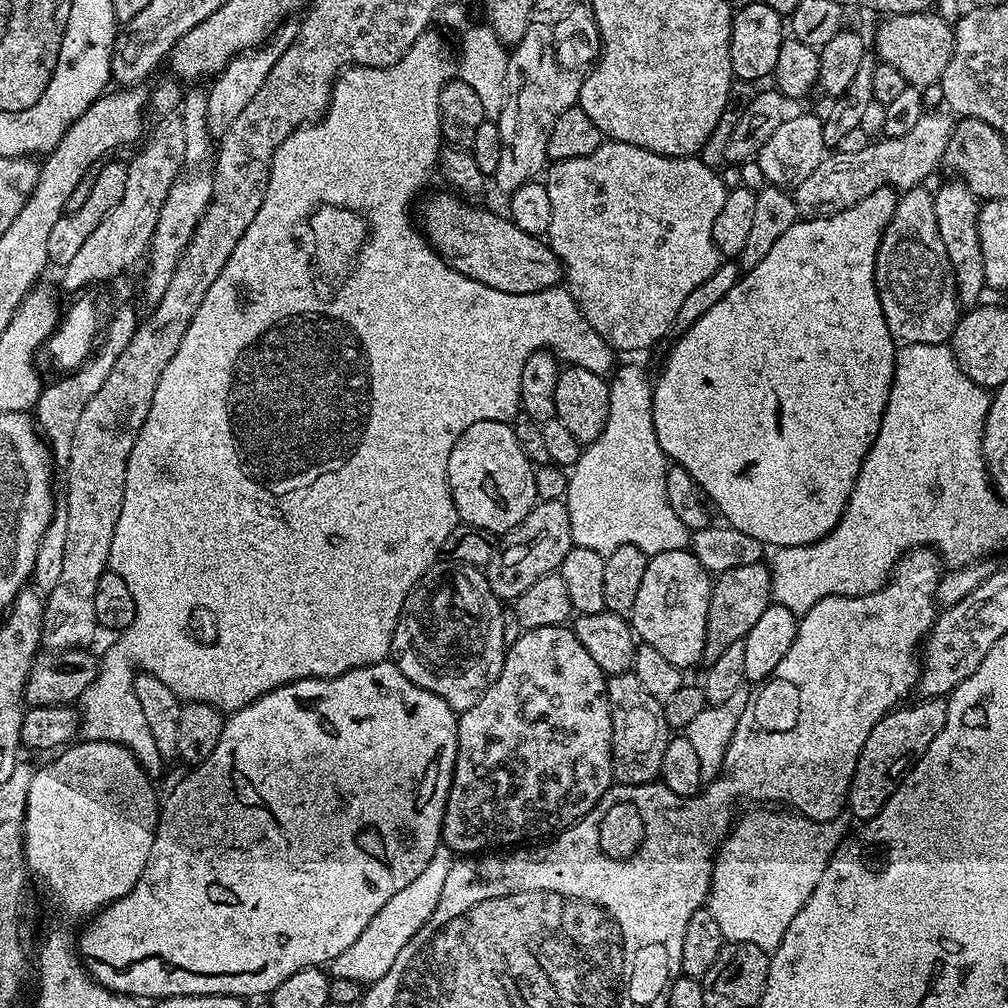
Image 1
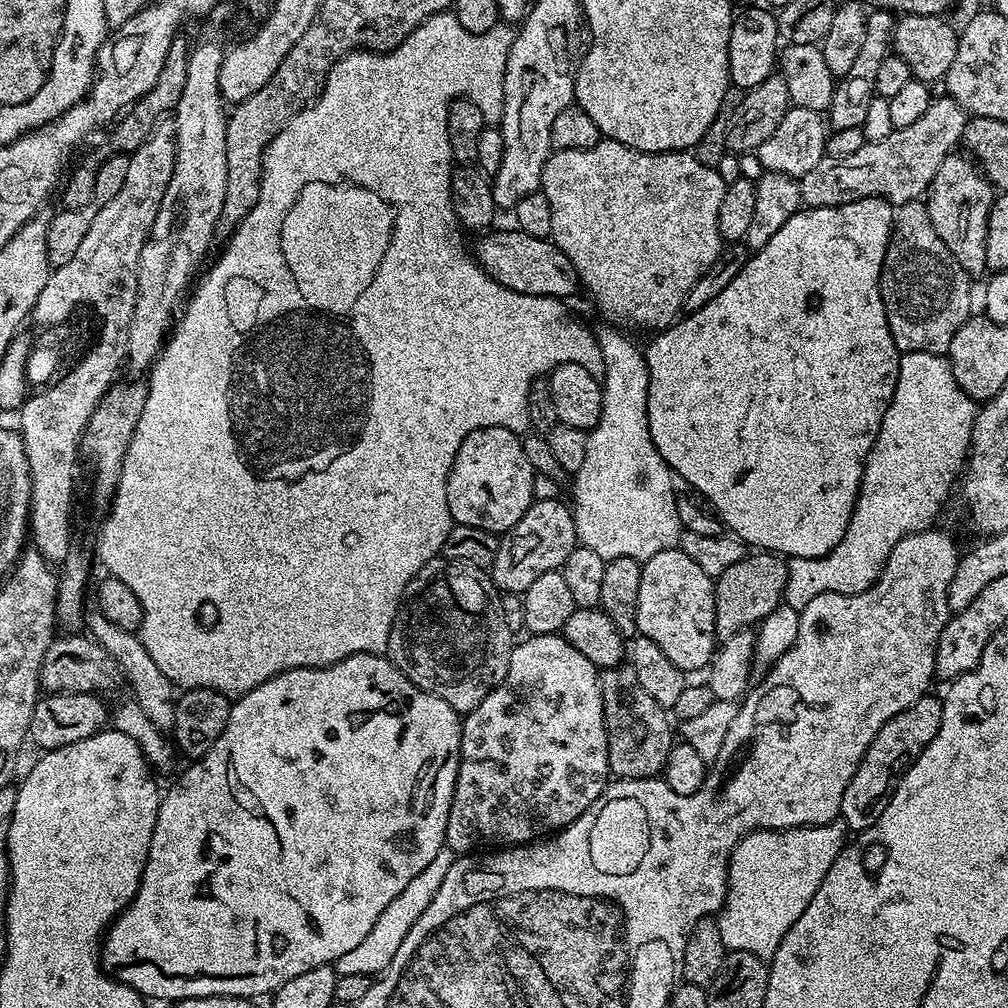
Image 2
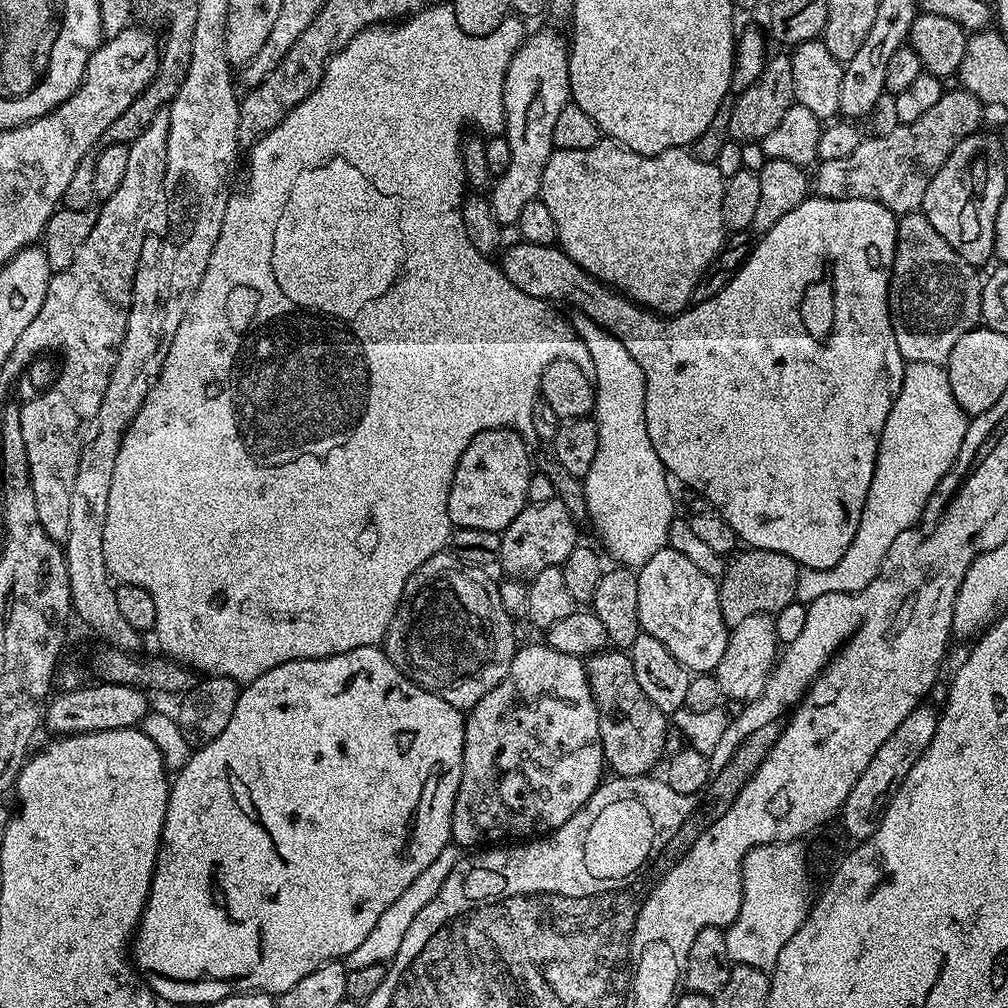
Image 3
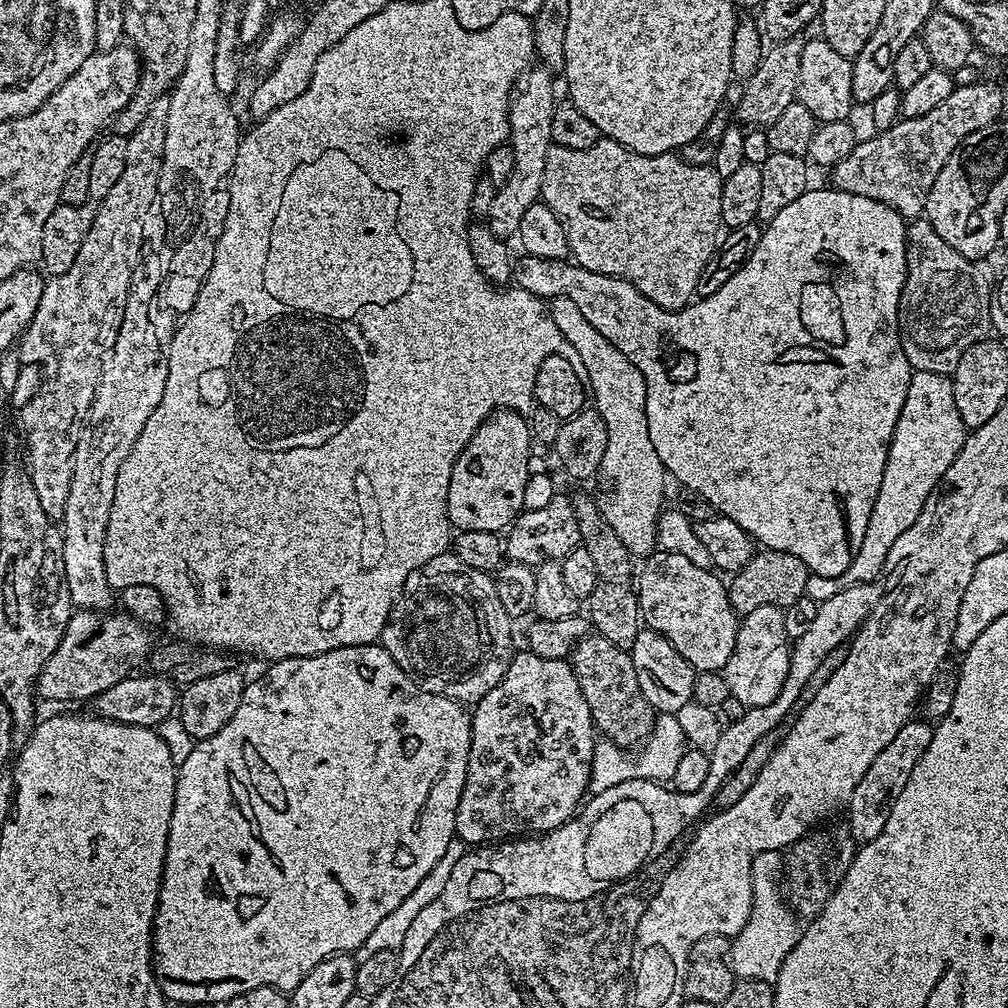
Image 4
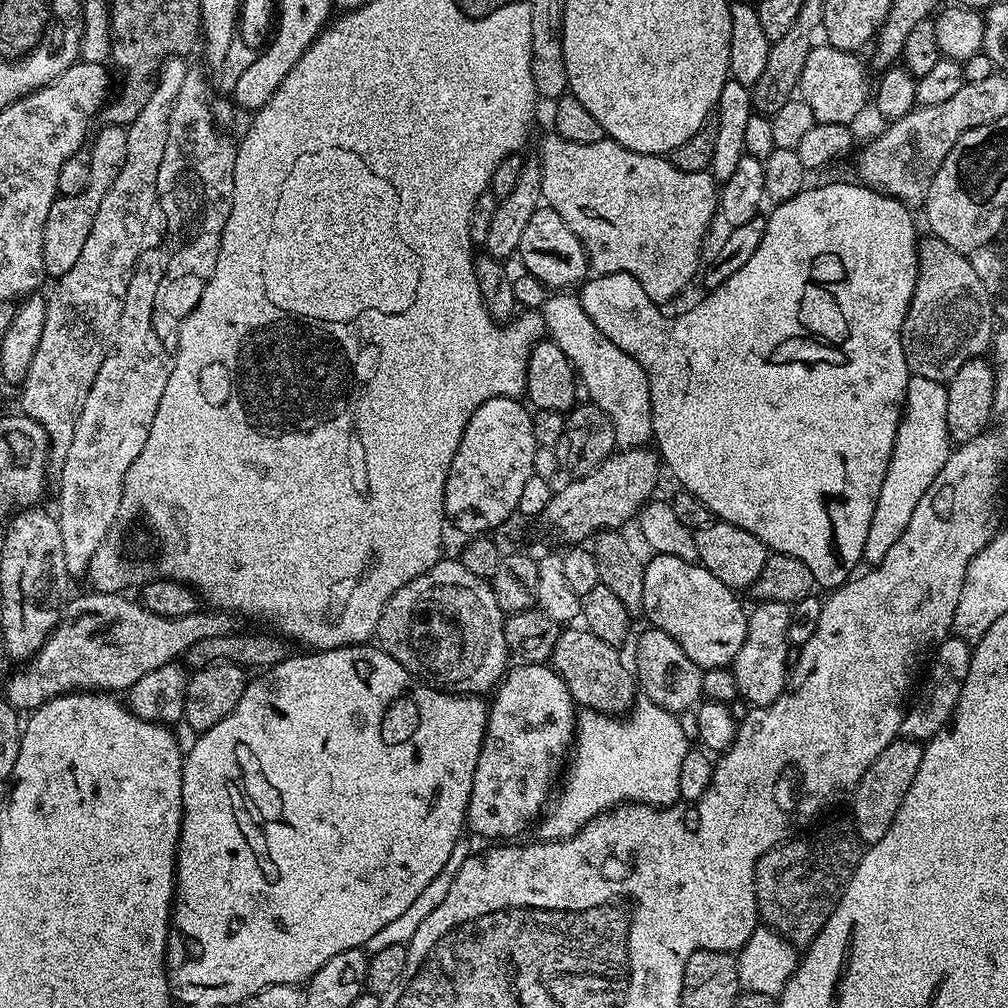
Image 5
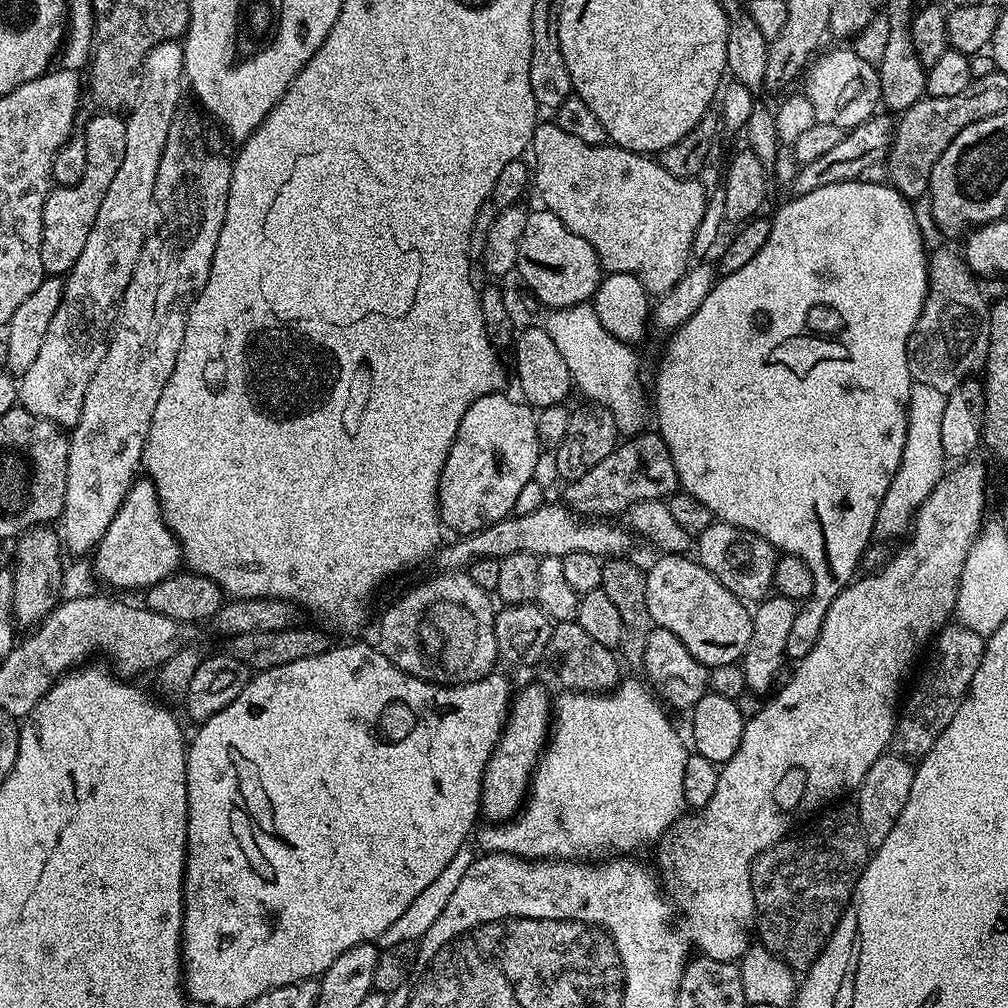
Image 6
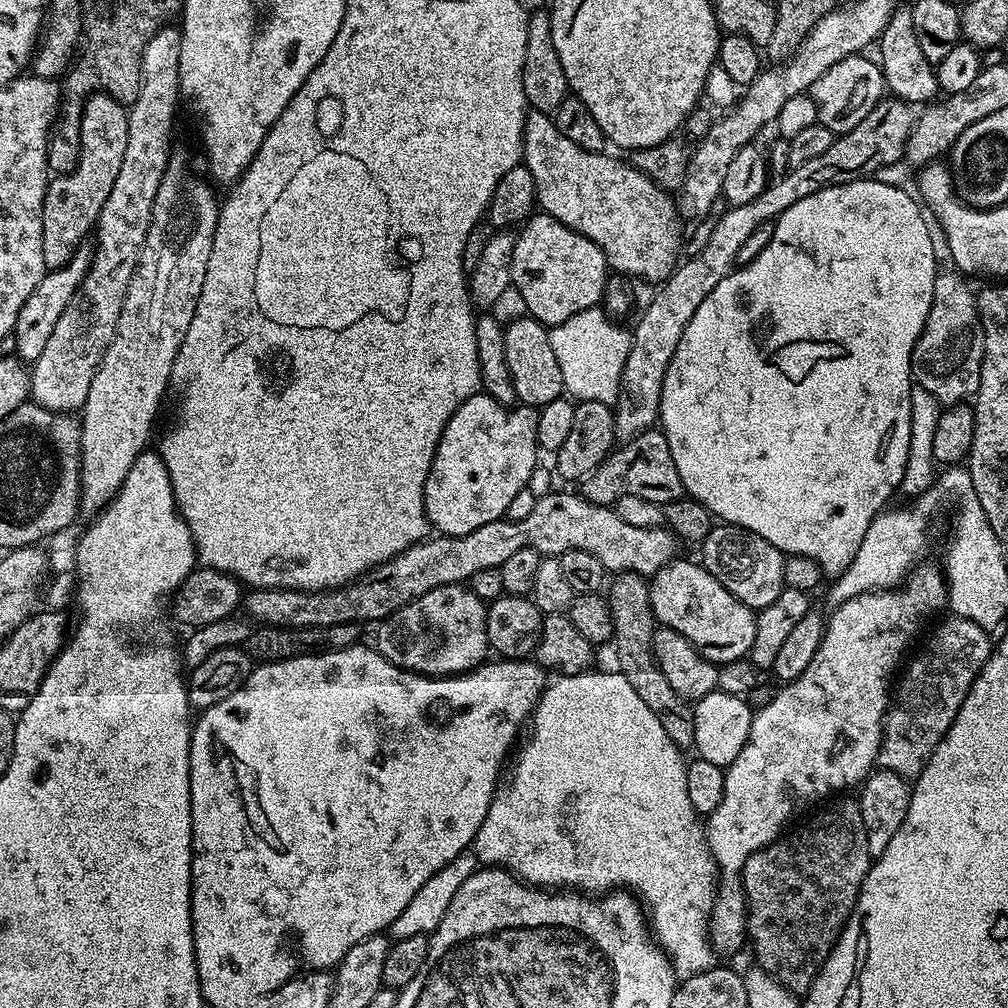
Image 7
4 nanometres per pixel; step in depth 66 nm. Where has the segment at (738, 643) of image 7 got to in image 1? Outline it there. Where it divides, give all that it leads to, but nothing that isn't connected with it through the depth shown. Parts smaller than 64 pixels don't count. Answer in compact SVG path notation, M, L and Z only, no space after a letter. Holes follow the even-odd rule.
M666 550L662 554L651 557L646 566L646 574L642 574L642 583L638 586L638 598L634 598L634 610L630 617L633 632L636 633L639 643L654 646L658 654L663 654L669 662L674 662L681 670L688 670L691 664L700 664L704 659L704 647L706 646L706 614L710 610L710 594L712 593L712 580L709 572L701 566L698 558L691 550Z

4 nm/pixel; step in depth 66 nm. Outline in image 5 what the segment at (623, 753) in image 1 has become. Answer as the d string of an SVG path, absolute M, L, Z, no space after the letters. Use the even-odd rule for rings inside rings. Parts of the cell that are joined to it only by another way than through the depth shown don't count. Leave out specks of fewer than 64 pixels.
M568 626L563 629L560 633L560 637L558 638L558 642L554 646L554 650L552 651L552 658L550 661L551 667L556 669L556 673L564 679L566 682L566 686L570 691L572 691L572 698L576 701L577 705L581 709L591 710L594 712L604 712L608 716L620 716L621 714L627 713L629 709L631 709L632 705L636 703L638 699L638 681L634 675L633 669L631 667L628 668L624 665L624 660L619 656L617 645L615 644L607 644L606 642L602 642L602 638L598 638L593 632L588 631L587 627L579 626L580 628L572 628L576 626Z

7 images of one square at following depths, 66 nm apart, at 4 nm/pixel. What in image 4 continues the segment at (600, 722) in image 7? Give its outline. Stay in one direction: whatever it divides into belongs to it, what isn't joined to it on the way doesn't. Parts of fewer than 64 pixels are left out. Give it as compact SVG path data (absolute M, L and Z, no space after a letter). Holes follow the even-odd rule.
M675 714L657 715L652 732L635 754L613 744L607 738L601 739L594 750L591 791L593 793L601 792L610 786L618 786L618 782L627 780L671 781L674 769L678 767L678 761L681 760L685 747L684 731L682 726L678 726L678 718ZM636 754L637 756L632 756Z

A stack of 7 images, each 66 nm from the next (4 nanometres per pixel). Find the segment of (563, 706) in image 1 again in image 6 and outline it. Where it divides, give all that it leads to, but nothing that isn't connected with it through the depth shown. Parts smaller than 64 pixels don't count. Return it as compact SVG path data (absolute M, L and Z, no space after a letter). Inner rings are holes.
M528 684L524 693L515 697L508 709L508 721L500 735L500 741L488 759L484 771L484 789L480 795L480 810L488 822L507 822L521 811L532 783L536 763L548 743L550 725L554 720L554 700L540 684Z

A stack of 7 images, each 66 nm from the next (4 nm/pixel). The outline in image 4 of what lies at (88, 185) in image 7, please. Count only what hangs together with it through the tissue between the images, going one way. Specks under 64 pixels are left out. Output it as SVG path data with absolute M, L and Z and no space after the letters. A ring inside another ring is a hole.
M105 135L90 152L92 161L90 162L89 200L81 204L61 203L54 210L54 214L50 214L50 218L46 218L46 227L42 229L42 254L39 263L44 264L43 271L49 277L66 274L66 270L70 270L70 266L74 266L74 258L78 258L78 249L82 247L86 234L90 234L90 226L94 222L96 212L100 209L100 201L106 198L106 194L110 194L110 186L114 186L114 182L118 182L122 170L126 170L127 145L127 139L123 136Z

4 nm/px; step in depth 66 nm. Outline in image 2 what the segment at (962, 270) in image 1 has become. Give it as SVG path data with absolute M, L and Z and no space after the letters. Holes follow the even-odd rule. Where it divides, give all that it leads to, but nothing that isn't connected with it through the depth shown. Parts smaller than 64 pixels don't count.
M953 154L938 166L932 184L926 193L930 222L938 230L938 238L946 242L946 250L954 254L954 262L962 266L969 276L979 277L980 271L988 268L986 262L986 226L994 199L994 189L984 177L975 160L964 154Z

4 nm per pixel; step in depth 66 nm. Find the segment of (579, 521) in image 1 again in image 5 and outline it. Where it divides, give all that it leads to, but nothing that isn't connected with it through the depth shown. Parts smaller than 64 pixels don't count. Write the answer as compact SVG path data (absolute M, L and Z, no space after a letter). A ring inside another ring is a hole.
M560 290L549 296L552 297L545 302L542 309L547 335L564 351L566 358L572 363L583 391L584 388L588 391L587 399L598 405L608 415L610 422L614 422L616 443L621 449L645 447L652 440L652 407L650 386L642 366L638 366L638 362L634 362L634 358L630 358L626 350L618 350L618 346L614 346L614 342L610 342L610 338L606 338L606 334L602 334L602 330L598 330L594 322L590 322L590 314L582 310L579 295L568 290Z

